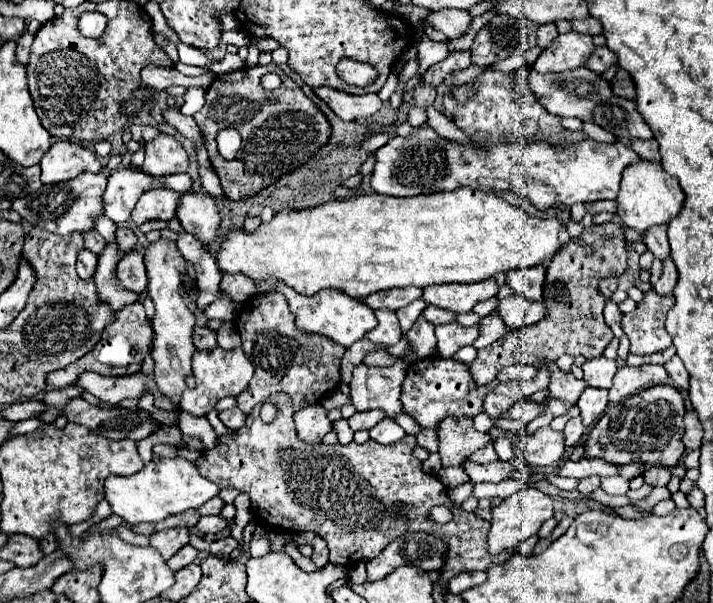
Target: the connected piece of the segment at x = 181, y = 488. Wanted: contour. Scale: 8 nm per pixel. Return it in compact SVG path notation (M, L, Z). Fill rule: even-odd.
M161 459L159 463L145 465L143 471L133 477L111 475L105 481L105 499L109 501L113 513L131 525L141 521L163 521L187 509L197 509L211 497L219 495L219 491L221 489L213 481L205 479L197 471L197 465L187 459Z

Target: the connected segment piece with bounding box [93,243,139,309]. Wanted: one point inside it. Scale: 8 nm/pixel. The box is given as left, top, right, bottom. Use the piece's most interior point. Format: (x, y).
(110, 292)

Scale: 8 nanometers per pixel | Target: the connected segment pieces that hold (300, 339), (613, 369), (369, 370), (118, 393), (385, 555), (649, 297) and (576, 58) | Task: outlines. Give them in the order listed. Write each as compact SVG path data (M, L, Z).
M265 293L249 299L235 319L237 331L243 341L243 351L255 367L255 375L249 387L237 395L237 407L243 413L263 403L273 393L287 393L293 399L293 409L299 411L307 405L319 403L319 399L341 385L339 365L345 347L325 339L323 335L305 335L295 323L295 315L281 293Z
M595 357L583 363L583 373L585 373L585 383L589 387L599 387L599 389L609 389L613 383L613 375L617 373L617 363L607 359L607 357Z
M401 359L391 367L367 367L367 365L357 365L353 371L353 379L349 383L351 387L351 403L355 405L357 411L385 411L387 419L395 419L399 413L403 413L401 407L401 385L407 373L407 363Z
M85 371L85 375L81 375L75 385L109 405L117 405L129 397L139 397L145 387L149 387L149 391L157 395L153 377L147 377L143 373L125 375L125 377L103 377L93 371Z
M405 533L391 541L375 559L367 561L367 581L387 577L401 565L439 571L445 565L445 541L429 533Z
M649 291L633 313L623 315L623 331L631 341L633 355L651 355L671 347L669 333L665 331L665 315L673 303L673 295L659 297L655 291Z
M563 33L559 35L533 63L533 69L539 73L561 73L577 69L593 53L593 37L585 33Z

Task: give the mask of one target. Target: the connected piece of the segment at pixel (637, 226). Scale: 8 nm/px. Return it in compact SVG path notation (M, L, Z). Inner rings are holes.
M639 161L639 163L627 167L623 173L621 191L617 197L619 217L623 219L623 223L627 227L635 229L639 235L645 235L645 231L649 231L649 227L667 225L677 215L677 211L681 211L681 207L685 203L683 199L685 199L685 193L681 189L681 185L677 183L675 177L665 173L661 163Z

